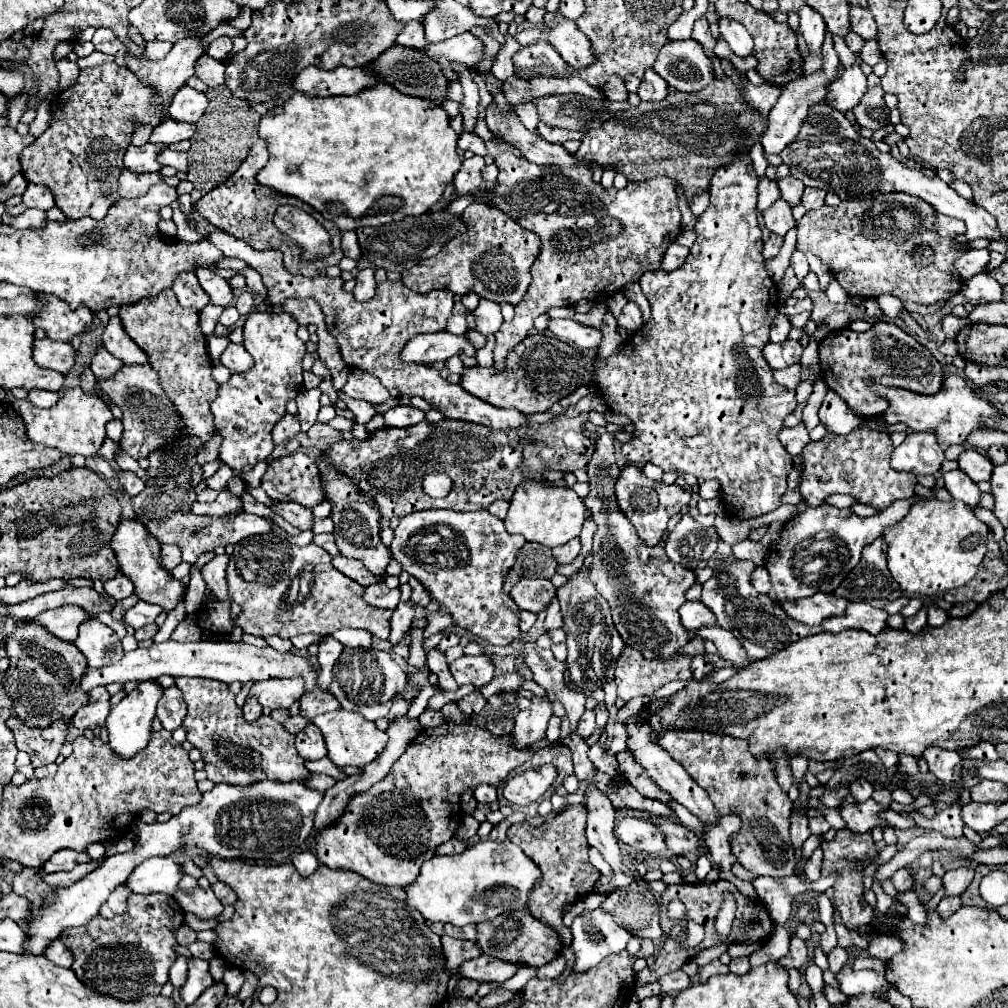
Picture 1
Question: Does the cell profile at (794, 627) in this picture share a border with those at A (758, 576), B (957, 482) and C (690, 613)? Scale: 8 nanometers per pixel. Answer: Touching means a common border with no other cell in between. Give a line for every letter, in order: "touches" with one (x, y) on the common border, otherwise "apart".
A: touches (753, 586)
B: apart
C: touches (709, 609)

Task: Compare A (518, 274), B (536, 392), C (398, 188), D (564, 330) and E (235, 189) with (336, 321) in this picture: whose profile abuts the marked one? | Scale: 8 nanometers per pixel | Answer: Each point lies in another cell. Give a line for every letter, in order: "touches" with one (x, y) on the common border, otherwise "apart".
A: touches (428, 291)
B: touches (489, 402)
C: apart
D: apart
E: touches (241, 240)

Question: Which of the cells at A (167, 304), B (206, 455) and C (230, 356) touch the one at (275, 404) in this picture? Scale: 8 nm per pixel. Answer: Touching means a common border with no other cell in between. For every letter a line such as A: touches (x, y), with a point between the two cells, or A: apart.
A: touches (210, 409)
B: touches (219, 444)
C: touches (251, 357)

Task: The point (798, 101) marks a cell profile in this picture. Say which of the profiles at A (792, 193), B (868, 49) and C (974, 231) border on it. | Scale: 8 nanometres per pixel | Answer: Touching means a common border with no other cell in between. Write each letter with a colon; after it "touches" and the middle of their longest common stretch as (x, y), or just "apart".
A: apart
B: apart
C: touches (800, 125)

